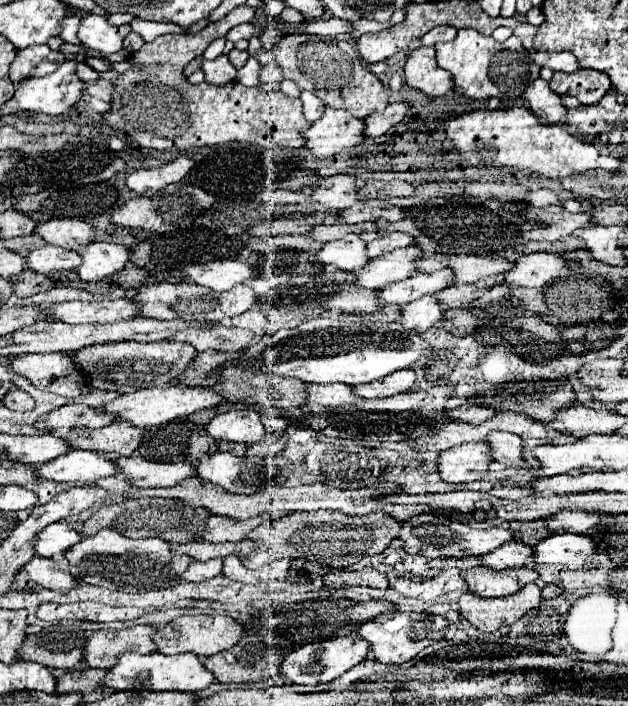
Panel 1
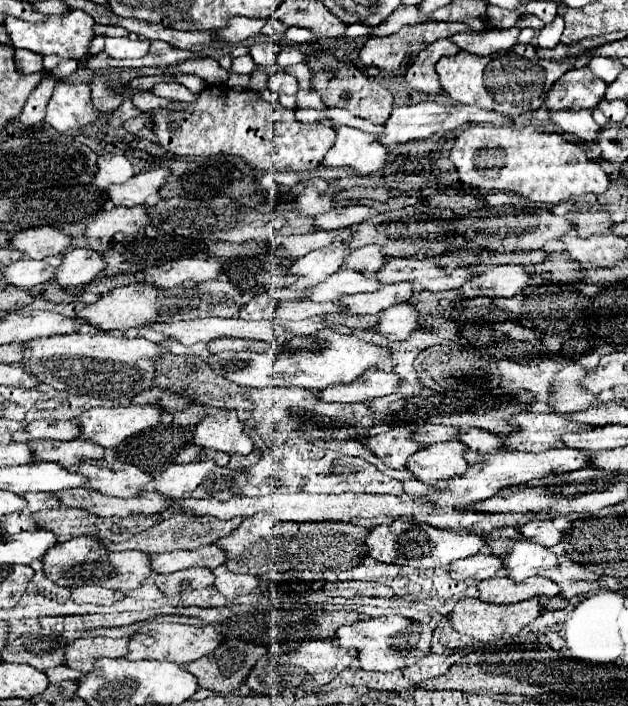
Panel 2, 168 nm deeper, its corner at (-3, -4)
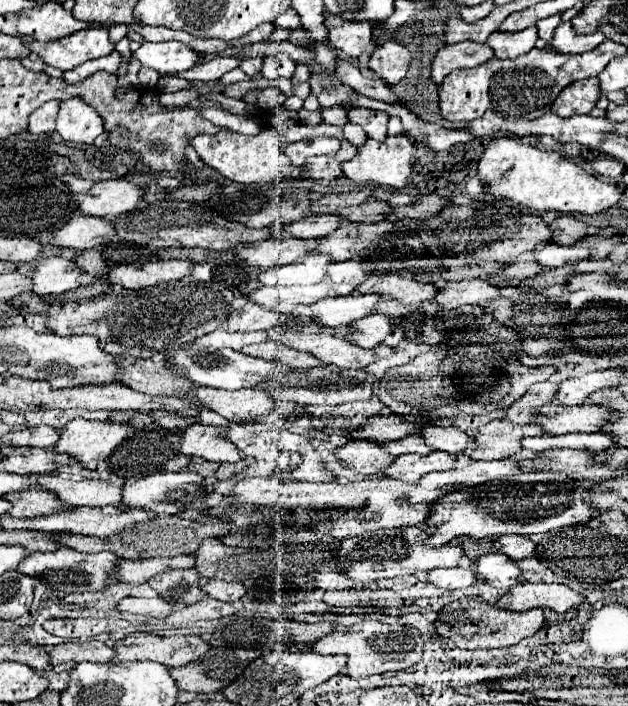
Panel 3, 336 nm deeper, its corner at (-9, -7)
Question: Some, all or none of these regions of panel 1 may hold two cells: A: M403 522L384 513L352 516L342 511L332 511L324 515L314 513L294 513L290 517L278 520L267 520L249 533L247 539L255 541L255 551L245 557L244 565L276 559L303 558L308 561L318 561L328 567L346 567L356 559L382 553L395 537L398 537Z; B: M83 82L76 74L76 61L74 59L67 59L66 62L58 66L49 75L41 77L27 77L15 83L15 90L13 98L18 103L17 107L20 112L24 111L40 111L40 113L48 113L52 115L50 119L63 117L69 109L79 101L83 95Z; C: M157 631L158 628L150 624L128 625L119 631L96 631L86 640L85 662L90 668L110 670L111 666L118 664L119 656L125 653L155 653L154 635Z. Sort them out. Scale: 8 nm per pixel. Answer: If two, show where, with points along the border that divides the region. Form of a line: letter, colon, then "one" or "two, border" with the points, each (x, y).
A: one
B: one
C: one

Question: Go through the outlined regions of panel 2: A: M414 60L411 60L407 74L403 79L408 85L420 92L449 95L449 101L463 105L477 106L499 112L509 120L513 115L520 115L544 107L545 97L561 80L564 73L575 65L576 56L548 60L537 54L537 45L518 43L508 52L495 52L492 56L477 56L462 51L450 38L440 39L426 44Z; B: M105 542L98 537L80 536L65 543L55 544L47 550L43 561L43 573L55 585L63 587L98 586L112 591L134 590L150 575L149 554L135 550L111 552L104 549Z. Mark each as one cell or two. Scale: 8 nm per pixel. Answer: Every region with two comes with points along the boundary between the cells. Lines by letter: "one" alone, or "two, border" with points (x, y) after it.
A: two, border (461, 51), (455, 55), (443, 56), (435, 65), (435, 72), (438, 76), (442, 92)
B: one

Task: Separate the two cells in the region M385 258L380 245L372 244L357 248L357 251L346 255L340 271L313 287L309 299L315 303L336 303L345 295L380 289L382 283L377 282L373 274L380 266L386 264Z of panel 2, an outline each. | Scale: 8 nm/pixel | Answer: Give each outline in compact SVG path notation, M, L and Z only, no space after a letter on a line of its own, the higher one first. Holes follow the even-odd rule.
M372 244L357 248L357 251L346 255L343 268L356 273L373 275L380 266L386 264L386 256L381 252L381 246Z
M342 268L327 277L325 281L317 283L313 287L313 293L309 295L309 299L315 303L323 303L324 301L336 303L345 295L372 292L380 289L380 286L382 283L377 282L373 275L356 273L356 271Z

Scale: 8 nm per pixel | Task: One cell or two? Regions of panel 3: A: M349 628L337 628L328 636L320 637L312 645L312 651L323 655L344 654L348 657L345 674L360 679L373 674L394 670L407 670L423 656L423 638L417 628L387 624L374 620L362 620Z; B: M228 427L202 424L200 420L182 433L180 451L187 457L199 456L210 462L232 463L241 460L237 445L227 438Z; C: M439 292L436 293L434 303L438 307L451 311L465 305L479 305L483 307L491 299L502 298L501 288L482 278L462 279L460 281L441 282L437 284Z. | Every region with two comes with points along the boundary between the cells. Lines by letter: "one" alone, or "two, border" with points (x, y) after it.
A: one
B: one
C: one

